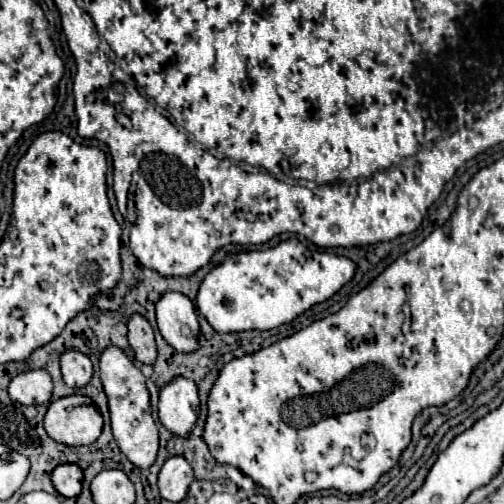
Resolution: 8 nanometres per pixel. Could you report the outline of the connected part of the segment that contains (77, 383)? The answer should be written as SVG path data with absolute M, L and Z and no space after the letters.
M68 348L62 352L60 356L60 368L62 368L62 376L64 382L72 388L80 388L84 384L88 384L88 380L92 378L92 362L86 354Z

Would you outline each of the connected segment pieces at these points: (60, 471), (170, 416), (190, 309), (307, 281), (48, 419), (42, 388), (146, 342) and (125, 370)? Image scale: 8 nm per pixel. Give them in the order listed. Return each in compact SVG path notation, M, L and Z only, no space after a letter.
M60 464L54 468L52 472L52 484L54 488L62 494L62 496L76 496L80 494L80 488L82 488L82 470L78 464Z
M184 376L172 378L166 386L160 388L158 396L158 418L160 422L178 436L192 430L200 412L200 400L194 380Z
M164 292L156 302L158 330L164 340L180 352L198 348L198 318L190 298L180 292Z
M290 238L268 250L230 252L202 280L196 308L216 332L270 330L292 322L296 316L328 300L352 276L356 264L344 256L310 250L300 240Z
M72 394L50 402L44 416L48 436L66 446L92 444L102 432L102 414L88 396Z
M28 370L10 380L8 394L20 404L44 404L52 396L52 376L40 370Z
M132 314L128 320L128 342L134 350L134 356L142 364L152 364L156 360L156 342L154 330L148 320L140 314Z
M108 346L100 354L100 380L108 396L112 434L120 452L138 468L146 470L154 464L158 454L158 426L150 412L150 396L144 384L142 372L134 366L124 350L118 346Z

